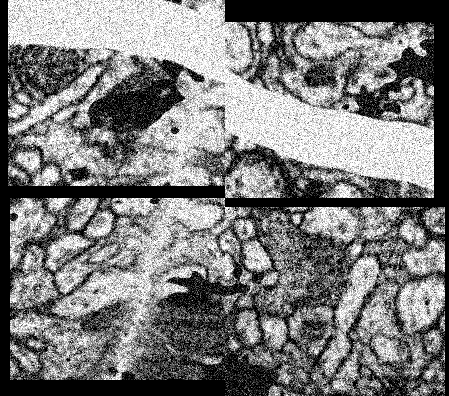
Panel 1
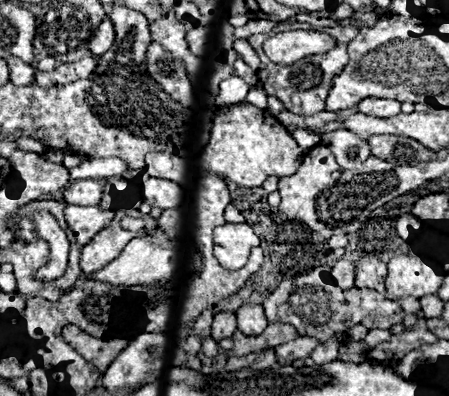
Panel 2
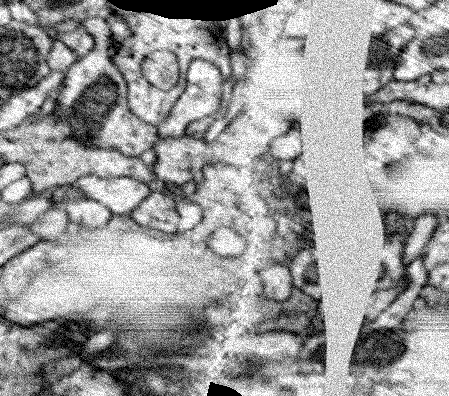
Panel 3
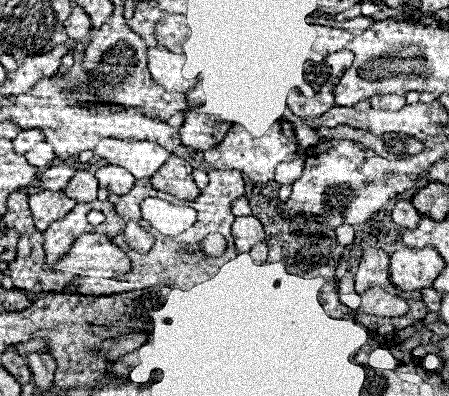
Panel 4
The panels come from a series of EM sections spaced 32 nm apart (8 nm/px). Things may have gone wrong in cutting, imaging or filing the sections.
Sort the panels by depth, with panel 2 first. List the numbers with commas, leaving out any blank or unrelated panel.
2, 4, 3, 1

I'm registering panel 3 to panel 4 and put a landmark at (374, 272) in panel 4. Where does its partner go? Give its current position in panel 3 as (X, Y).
(447, 247)

